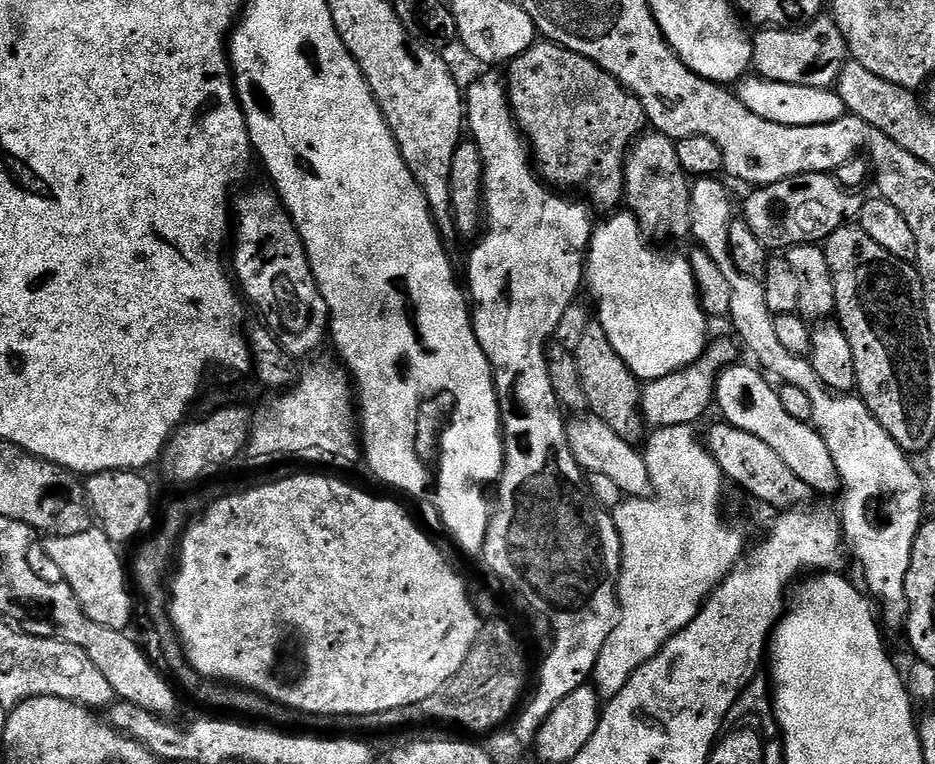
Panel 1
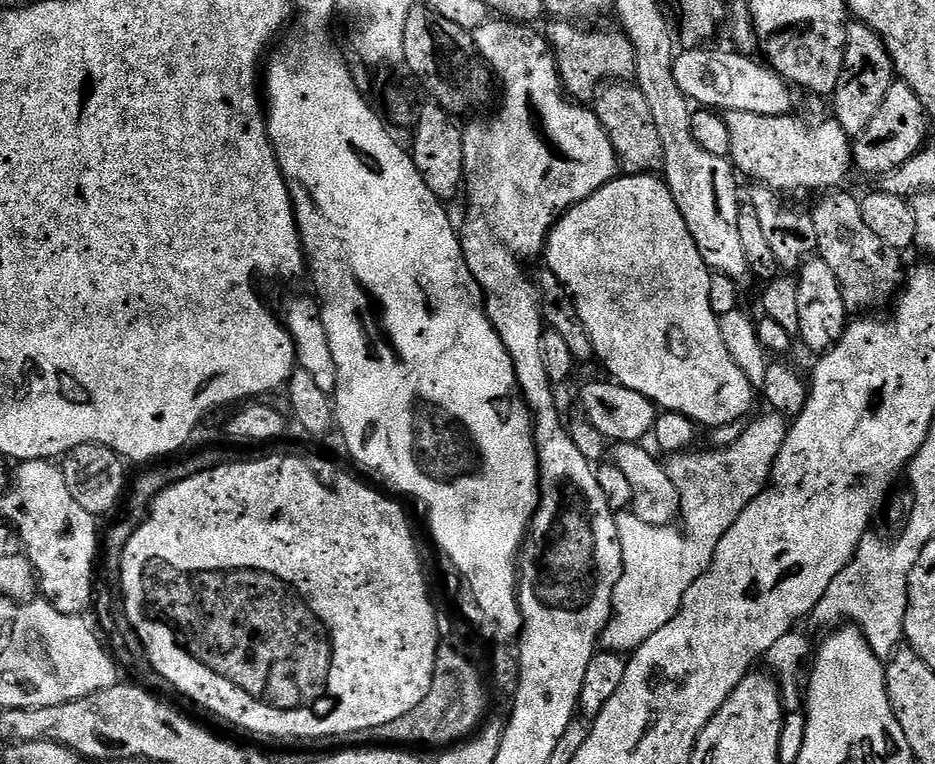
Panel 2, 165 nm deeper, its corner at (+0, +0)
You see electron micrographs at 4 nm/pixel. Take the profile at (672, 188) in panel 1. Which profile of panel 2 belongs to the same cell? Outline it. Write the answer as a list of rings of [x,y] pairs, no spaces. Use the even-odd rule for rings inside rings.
[[[612,82],[601,87],[594,100],[594,111],[616,151],[616,163],[629,176],[663,173],[662,134],[650,115],[650,105],[642,90],[632,82]]]

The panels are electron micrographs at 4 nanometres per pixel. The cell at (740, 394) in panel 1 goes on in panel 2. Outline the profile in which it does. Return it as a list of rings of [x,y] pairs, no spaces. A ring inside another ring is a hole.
[[[656,174],[650,176],[617,175],[615,180],[611,180],[606,186],[590,194],[590,198],[586,198],[582,203],[574,205],[570,211],[565,212],[556,221],[555,227],[548,236],[547,256],[547,271],[553,272],[574,298],[574,306],[578,306],[578,318],[582,318],[582,326],[586,326],[586,334],[590,334],[595,357],[602,360],[605,368],[613,375],[611,377],[617,383],[626,386],[627,389],[636,390],[647,400],[654,401],[659,409],[680,413],[698,426],[708,427],[708,430],[737,425],[753,410],[754,402],[758,400],[756,387],[740,370],[738,364],[732,360],[726,348],[720,329],[720,317],[716,316],[710,306],[713,273],[706,266],[702,254],[698,254],[698,246],[686,226],[686,218],[682,218],[682,210],[678,210],[678,202],[674,202],[674,194],[670,194],[667,180]]]

